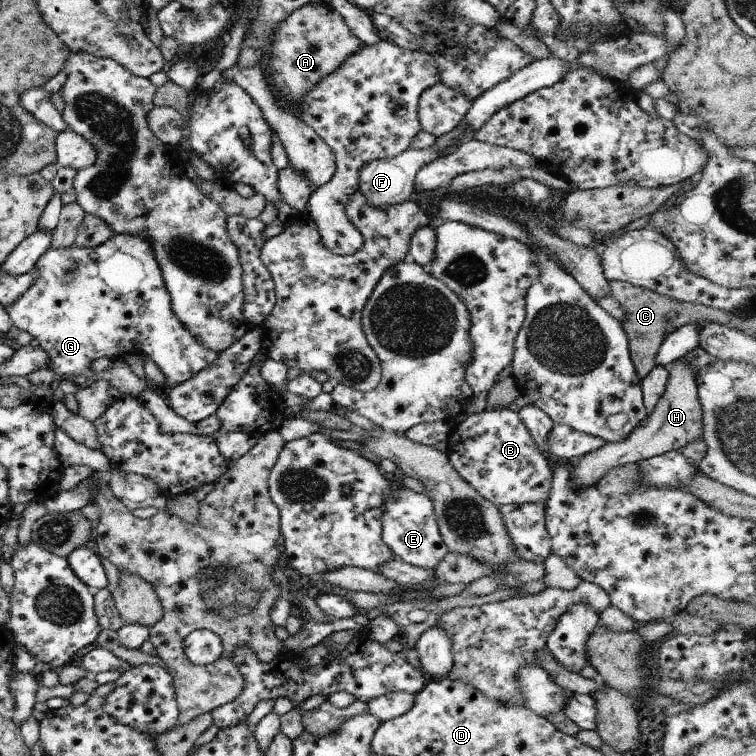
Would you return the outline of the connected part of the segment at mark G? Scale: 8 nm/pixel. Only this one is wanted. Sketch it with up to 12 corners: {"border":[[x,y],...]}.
{"border":[[144,235],[48,249],[5,307],[79,390],[149,356],[167,389],[220,354],[174,314]]}

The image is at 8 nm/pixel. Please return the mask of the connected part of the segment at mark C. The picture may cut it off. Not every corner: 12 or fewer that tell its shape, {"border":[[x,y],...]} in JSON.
{"border":[[612,281],[643,381],[665,336],[688,323],[738,328],[744,316]]}

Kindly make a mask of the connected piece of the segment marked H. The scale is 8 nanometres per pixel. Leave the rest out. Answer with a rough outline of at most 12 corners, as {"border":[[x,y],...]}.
{"border":[[666,366],[664,394],[623,441],[575,460],[577,489],[700,439],[696,374]]}

